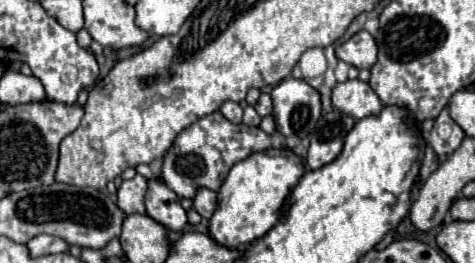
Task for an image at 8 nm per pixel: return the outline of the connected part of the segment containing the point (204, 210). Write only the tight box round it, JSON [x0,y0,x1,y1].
[193,189,217,219]

